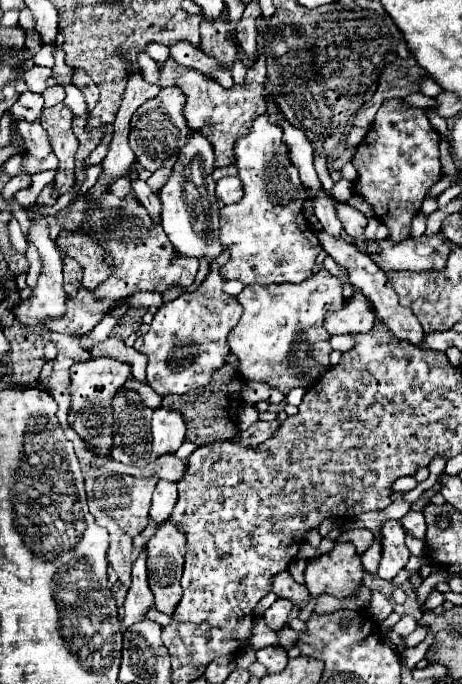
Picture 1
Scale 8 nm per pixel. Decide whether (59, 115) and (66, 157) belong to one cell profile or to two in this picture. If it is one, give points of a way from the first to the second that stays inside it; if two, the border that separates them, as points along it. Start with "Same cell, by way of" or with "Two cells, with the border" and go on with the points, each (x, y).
Same cell, by way of (60, 153)

